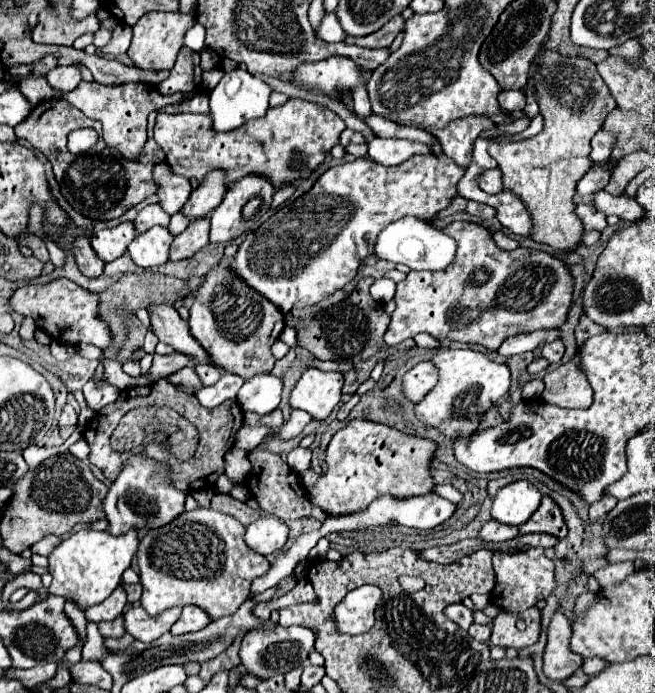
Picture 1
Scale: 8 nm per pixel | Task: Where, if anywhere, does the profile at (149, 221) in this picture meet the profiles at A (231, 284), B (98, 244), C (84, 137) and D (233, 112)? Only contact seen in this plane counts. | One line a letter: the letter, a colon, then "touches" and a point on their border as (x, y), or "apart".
A: apart
B: touches (135, 228)
C: apart
D: apart

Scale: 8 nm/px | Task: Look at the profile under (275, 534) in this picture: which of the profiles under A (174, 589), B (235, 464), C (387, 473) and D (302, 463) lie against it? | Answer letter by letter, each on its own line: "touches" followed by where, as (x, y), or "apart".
A: touches (249, 546)
B: apart
C: apart
D: apart

